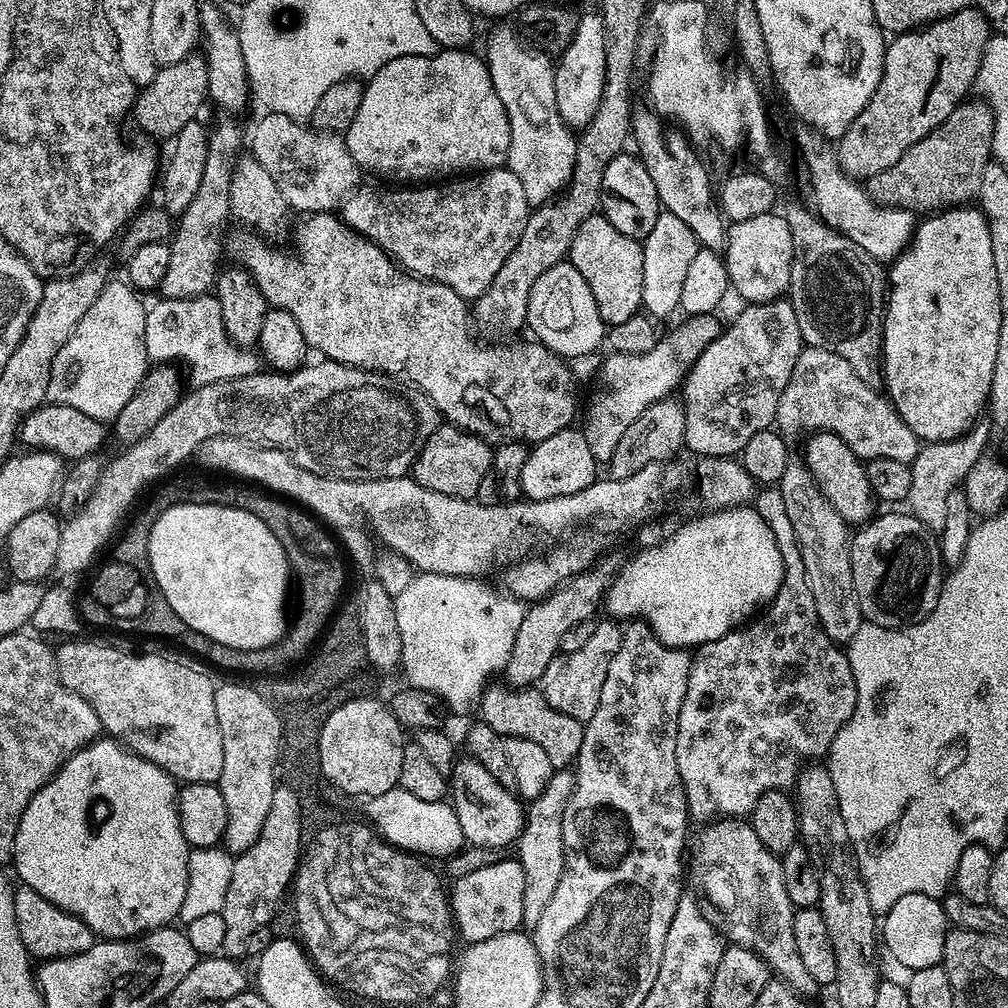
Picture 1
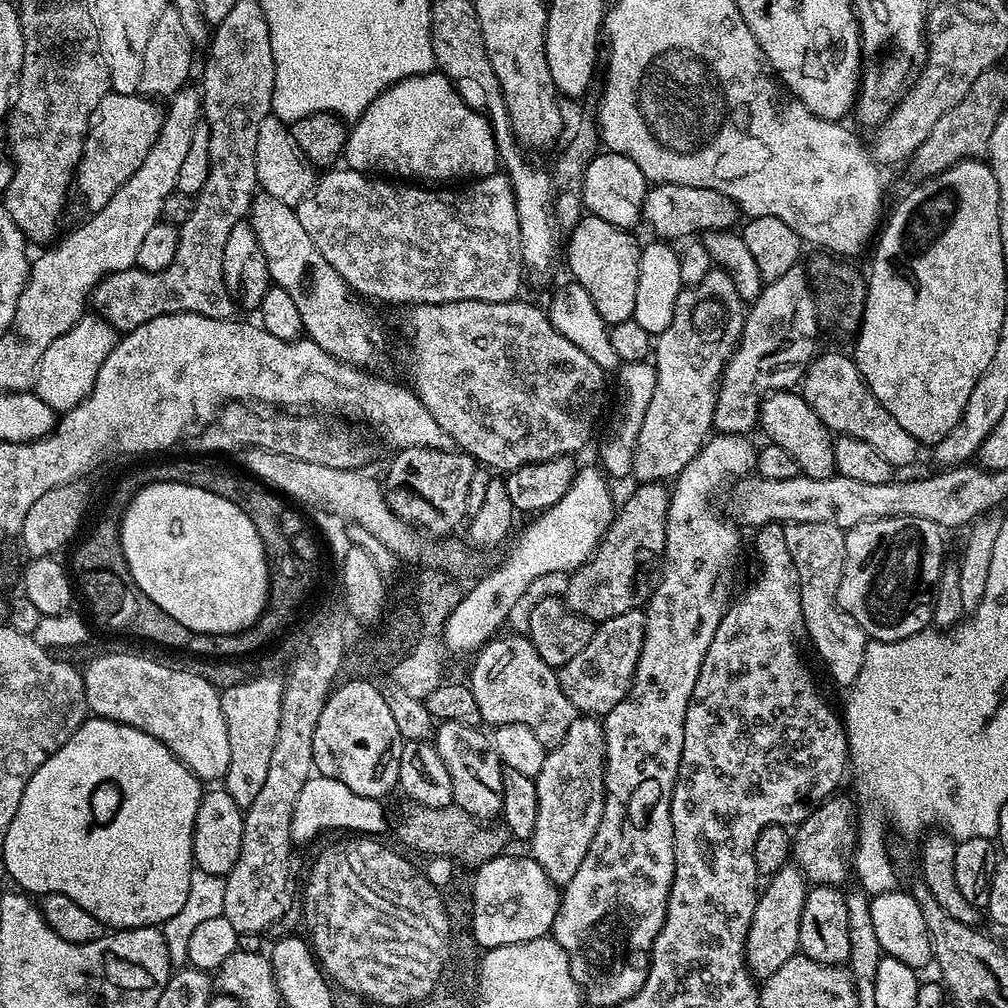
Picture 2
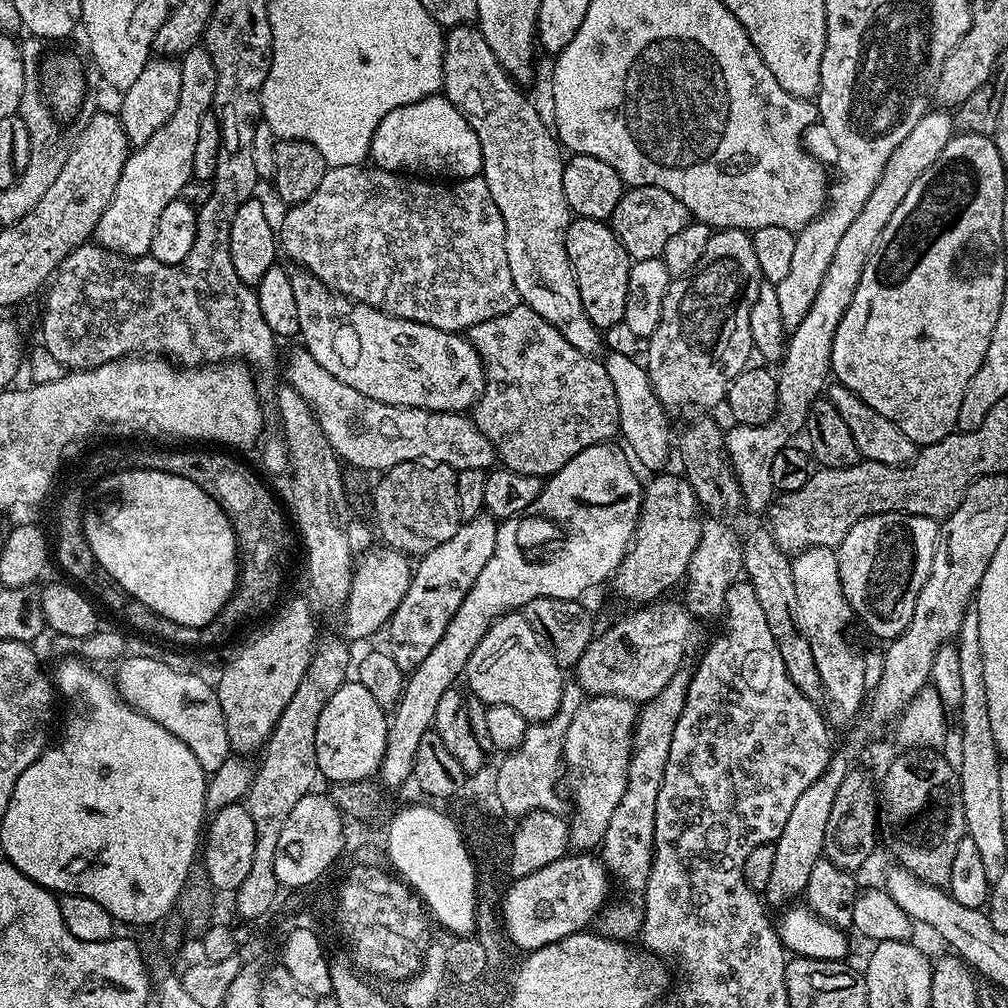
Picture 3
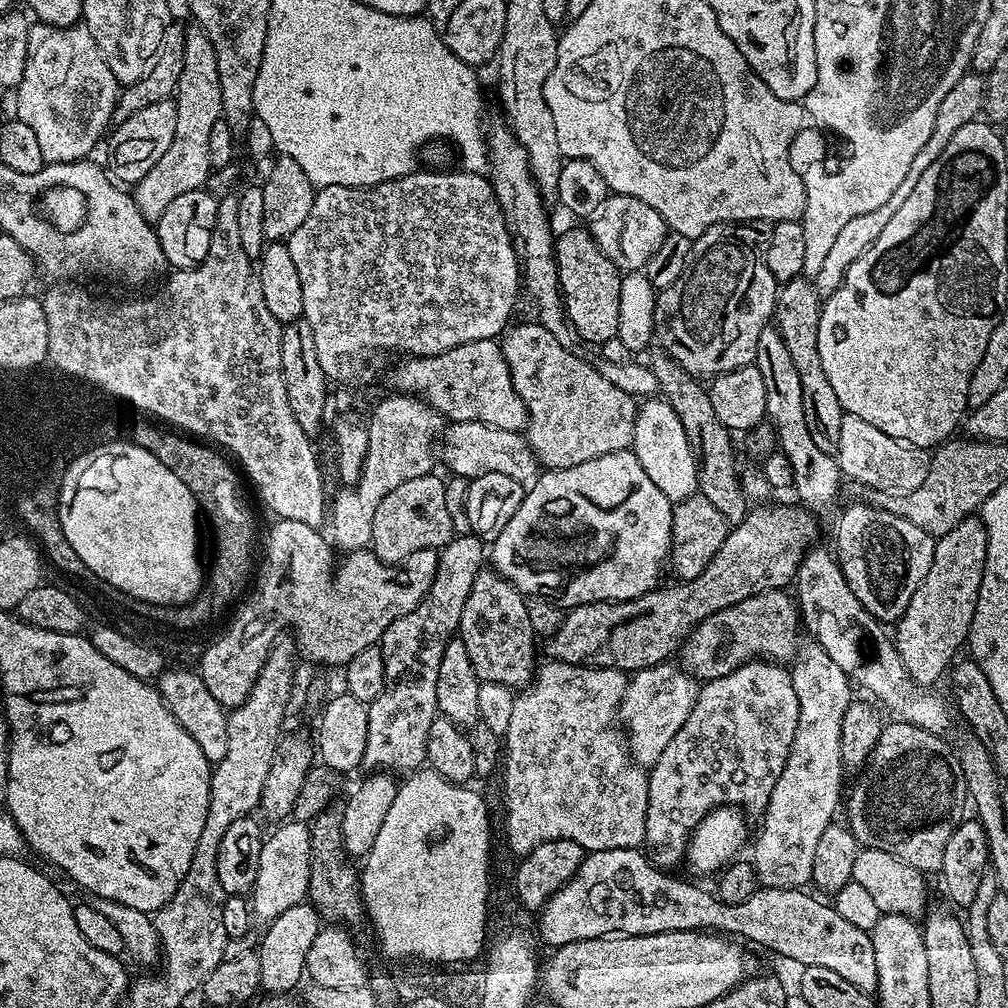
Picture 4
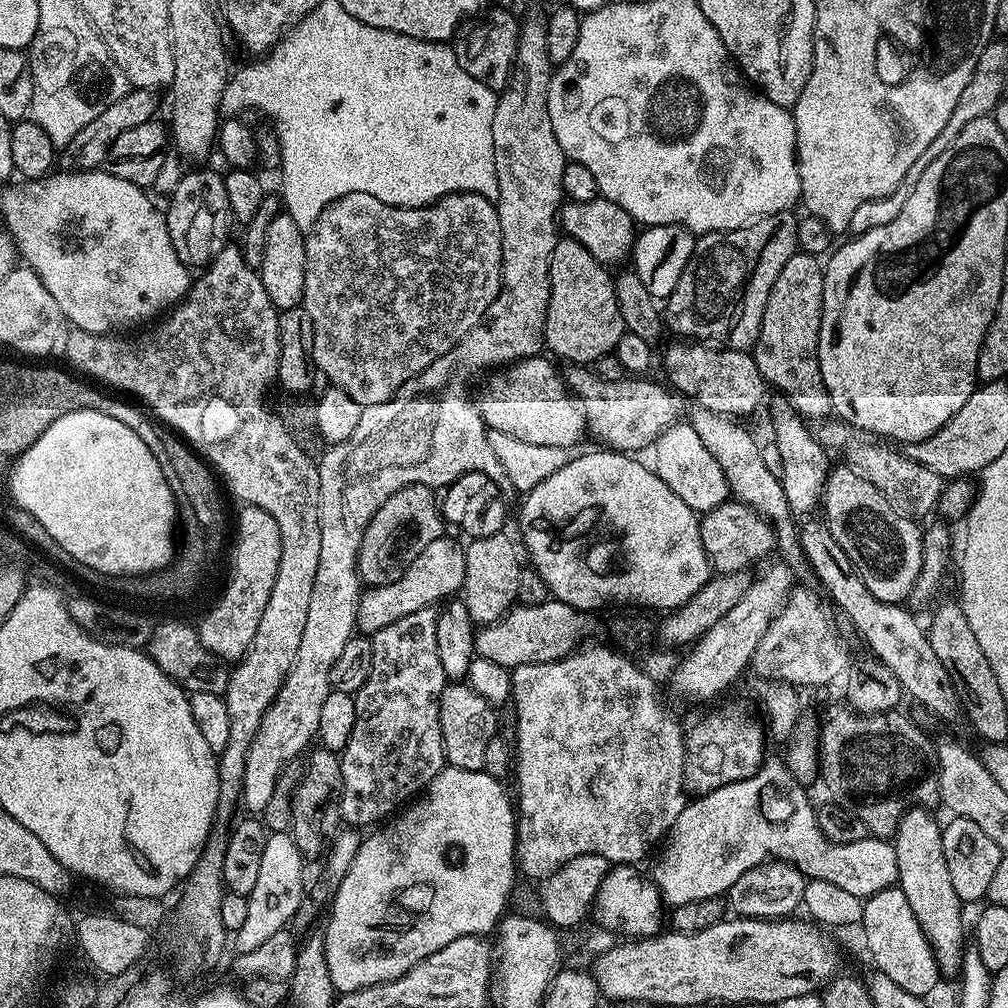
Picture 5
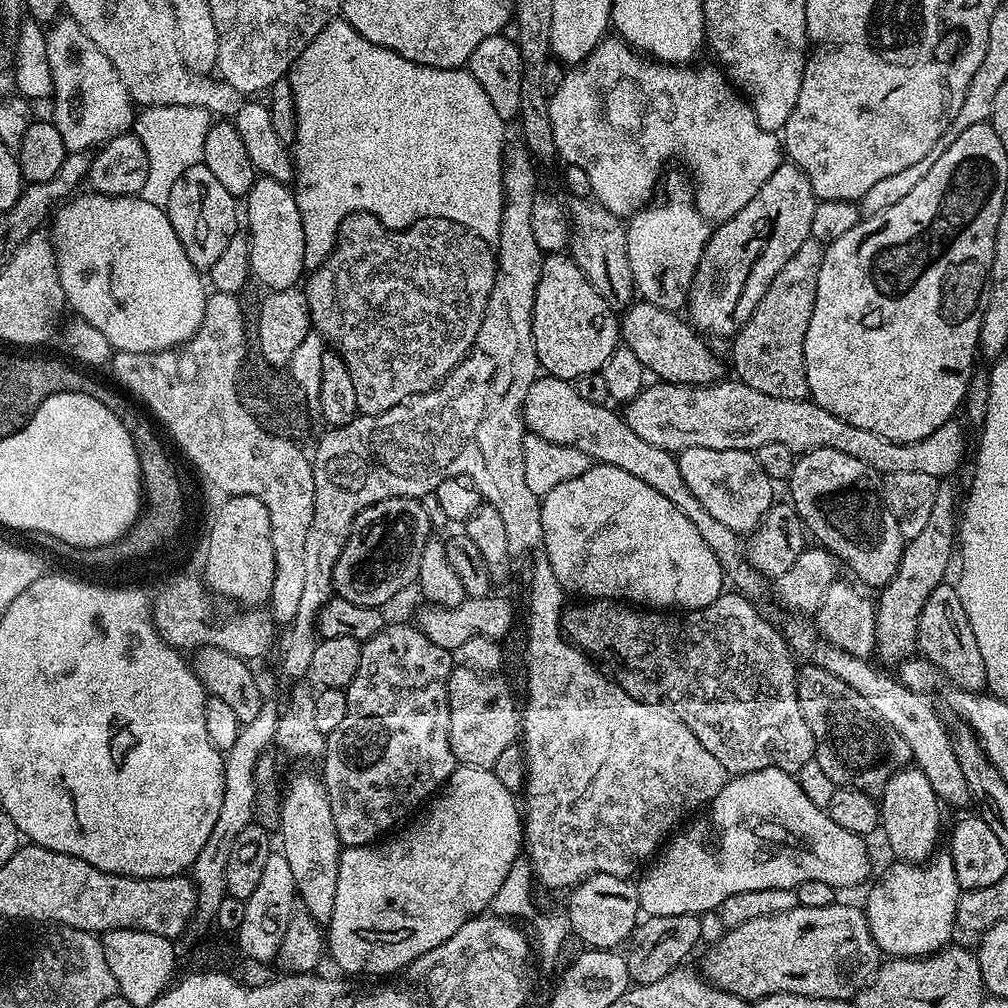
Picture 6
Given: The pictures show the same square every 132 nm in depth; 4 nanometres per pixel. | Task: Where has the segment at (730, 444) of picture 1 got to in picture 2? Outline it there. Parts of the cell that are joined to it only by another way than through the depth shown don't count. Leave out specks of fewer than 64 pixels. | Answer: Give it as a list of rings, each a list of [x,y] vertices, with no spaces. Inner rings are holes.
[[[797,266],[786,270],[782,278],[767,281],[760,291],[757,300],[751,301],[744,317],[742,334],[734,354],[729,358],[724,374],[720,378],[720,387],[716,390],[716,405],[712,423],[717,433],[729,432],[735,436],[751,433],[751,428],[757,427],[760,419],[760,401],[769,392],[782,392],[792,390],[804,379],[809,364],[817,355],[816,348],[816,297],[812,294],[812,285],[808,279],[807,271]]]

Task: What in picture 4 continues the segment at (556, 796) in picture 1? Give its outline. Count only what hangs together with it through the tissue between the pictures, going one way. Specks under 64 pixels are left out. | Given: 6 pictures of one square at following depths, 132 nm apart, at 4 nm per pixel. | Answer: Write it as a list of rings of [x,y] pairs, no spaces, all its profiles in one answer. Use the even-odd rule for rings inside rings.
[[[655,664],[653,668],[643,668],[641,672],[635,673],[629,679],[620,703],[618,720],[626,733],[628,750],[633,760],[641,766],[651,766],[658,762],[670,738],[682,730],[682,722],[686,722],[690,710],[694,710],[698,681],[695,676],[688,675],[683,667],[673,664]]]

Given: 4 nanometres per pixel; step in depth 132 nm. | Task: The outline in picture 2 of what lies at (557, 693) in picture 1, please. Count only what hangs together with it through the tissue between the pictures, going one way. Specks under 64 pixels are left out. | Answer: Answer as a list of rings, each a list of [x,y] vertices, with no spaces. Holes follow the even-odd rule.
[[[635,608],[626,614],[618,614],[618,618],[610,618],[595,625],[593,638],[583,651],[579,651],[558,670],[562,694],[574,702],[577,713],[602,718],[614,710],[622,698],[626,698],[634,670],[638,666],[643,641],[644,614],[641,609]]]

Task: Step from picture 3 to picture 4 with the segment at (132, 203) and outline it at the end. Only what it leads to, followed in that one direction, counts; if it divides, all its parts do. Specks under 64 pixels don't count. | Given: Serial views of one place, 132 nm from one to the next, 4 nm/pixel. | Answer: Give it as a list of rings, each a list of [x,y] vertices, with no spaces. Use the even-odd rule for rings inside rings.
[[[193,30],[185,35],[184,65],[174,99],[178,110],[174,142],[170,142],[170,150],[158,158],[154,170],[150,170],[150,174],[146,174],[146,178],[134,186],[138,210],[142,210],[150,222],[160,220],[162,214],[166,214],[166,206],[170,206],[178,194],[204,188],[208,183],[208,175],[214,170],[210,162],[210,130],[214,130],[214,122],[222,116],[222,86],[218,82],[218,58],[205,32]]]

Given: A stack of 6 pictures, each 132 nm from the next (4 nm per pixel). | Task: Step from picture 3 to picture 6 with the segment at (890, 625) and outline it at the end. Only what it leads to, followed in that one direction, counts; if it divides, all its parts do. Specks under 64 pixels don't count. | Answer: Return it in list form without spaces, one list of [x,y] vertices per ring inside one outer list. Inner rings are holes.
[[[833,448],[810,450],[797,455],[796,465],[791,478],[786,482],[786,488],[792,491],[790,503],[802,518],[811,539],[819,547],[827,548],[843,567],[845,564],[857,576],[855,579],[861,585],[869,584],[864,586],[879,590],[890,582],[890,578],[894,578],[906,541],[898,530],[898,522],[894,522],[894,514],[890,514],[878,473],[866,466],[866,462],[858,462],[858,458],[850,458],[850,454],[842,454],[842,450]]]

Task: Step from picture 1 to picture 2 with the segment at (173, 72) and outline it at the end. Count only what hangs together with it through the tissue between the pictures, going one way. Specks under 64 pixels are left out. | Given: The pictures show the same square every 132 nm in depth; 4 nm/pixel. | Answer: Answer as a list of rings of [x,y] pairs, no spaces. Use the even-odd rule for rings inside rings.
[[[111,90],[98,102],[94,114],[88,119],[82,158],[74,177],[75,191],[80,191],[89,213],[102,210],[134,170],[146,162],[146,154],[150,154],[150,146],[154,146],[154,138],[158,138],[158,130],[162,130],[164,121],[165,109],[156,104],[159,103],[155,99],[143,94],[123,96]]]

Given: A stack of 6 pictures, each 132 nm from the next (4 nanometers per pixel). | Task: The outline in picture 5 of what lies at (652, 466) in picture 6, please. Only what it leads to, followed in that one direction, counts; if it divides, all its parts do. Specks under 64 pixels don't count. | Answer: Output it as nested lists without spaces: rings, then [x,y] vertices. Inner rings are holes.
[[[541,354],[518,360],[515,364],[493,371],[487,377],[489,380],[485,382],[480,396],[478,392],[478,407],[485,425],[493,433],[501,432],[502,435],[508,436],[509,441],[517,440],[530,442],[534,446],[562,446],[569,450],[575,449],[575,444],[588,432],[588,410],[579,396],[573,396],[568,391],[565,377],[561,373],[560,376],[556,373],[555,366],[557,367],[547,355]]]

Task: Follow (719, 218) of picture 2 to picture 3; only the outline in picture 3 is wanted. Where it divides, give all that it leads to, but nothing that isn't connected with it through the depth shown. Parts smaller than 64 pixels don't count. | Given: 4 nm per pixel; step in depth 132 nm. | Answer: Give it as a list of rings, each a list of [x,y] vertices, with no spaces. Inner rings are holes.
[[[638,186],[625,191],[618,206],[614,206],[610,223],[618,242],[622,242],[626,254],[635,262],[663,257],[666,242],[690,223],[690,217],[686,206],[682,206],[674,194],[658,190],[658,186]]]

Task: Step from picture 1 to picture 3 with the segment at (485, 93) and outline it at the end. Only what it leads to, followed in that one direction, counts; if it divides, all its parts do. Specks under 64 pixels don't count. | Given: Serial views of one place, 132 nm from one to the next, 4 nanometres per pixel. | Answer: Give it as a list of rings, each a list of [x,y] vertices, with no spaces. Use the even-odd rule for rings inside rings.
[[[443,94],[427,96],[410,106],[398,106],[398,110],[390,110],[390,114],[378,122],[378,130],[374,130],[374,138],[370,142],[370,160],[375,167],[385,168],[388,172],[415,174],[420,178],[443,178],[448,182],[469,180],[484,171],[478,134],[474,134],[468,119]]]

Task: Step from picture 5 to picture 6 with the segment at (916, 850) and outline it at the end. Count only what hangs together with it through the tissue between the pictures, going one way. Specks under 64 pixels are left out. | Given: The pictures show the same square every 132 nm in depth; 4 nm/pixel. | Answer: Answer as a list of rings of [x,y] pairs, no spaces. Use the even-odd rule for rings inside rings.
[[[915,766],[901,768],[886,782],[884,791],[879,793],[882,833],[888,839],[888,848],[895,859],[909,864],[919,864],[937,851],[940,840],[940,808],[942,801],[934,794],[930,778]]]

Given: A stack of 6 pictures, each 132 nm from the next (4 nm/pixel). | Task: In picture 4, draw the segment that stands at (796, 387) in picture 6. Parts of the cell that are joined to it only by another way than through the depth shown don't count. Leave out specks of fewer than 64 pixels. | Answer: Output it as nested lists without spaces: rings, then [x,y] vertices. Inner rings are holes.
[[[797,278],[781,284],[776,294],[774,327],[782,334],[782,342],[786,342],[786,350],[790,352],[790,359],[798,370],[798,382],[802,382],[802,410],[806,414],[806,426],[810,426],[810,438],[814,438],[814,446],[818,446],[823,453],[835,456],[845,412],[830,386],[830,381],[826,378],[826,370],[822,370],[822,358],[818,358],[818,322],[821,307],[822,298],[816,293],[815,283],[811,279]]]

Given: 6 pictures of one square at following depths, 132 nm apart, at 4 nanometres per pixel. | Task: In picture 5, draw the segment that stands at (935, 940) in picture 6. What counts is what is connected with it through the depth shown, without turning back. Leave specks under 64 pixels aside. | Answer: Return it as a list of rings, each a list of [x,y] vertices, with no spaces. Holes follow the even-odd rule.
[[[899,886],[878,890],[878,894],[864,900],[863,928],[864,944],[876,963],[873,964],[875,971],[886,974],[898,982],[902,990],[910,990],[910,994],[931,997],[942,973],[930,942],[926,934],[922,934],[922,926],[918,926],[918,918],[914,918],[914,910],[910,910],[910,902],[906,902],[906,894],[902,894]]]

